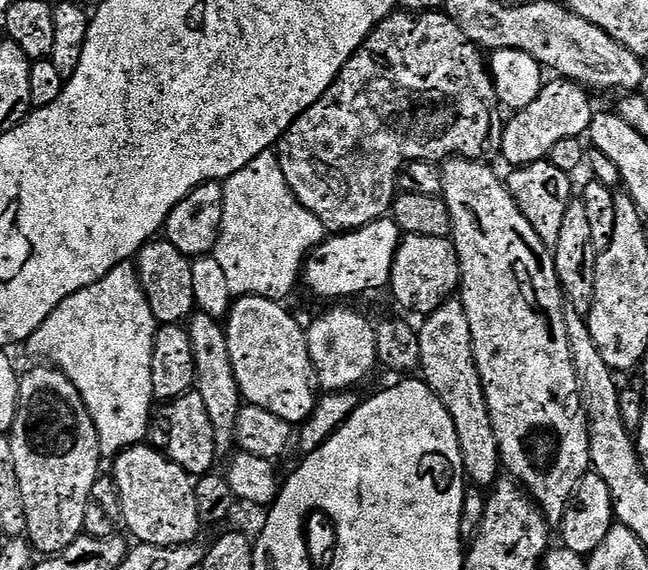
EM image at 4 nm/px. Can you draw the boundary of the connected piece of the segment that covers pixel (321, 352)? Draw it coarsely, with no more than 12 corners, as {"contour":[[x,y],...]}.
{"contour":[[334,306],[308,324],[316,383],[355,389],[378,368],[373,321]]}

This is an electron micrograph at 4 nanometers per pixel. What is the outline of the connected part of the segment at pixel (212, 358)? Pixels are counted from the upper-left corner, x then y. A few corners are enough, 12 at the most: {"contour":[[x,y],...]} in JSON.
{"contour":[[190,320],[196,388],[217,445],[233,443],[242,409],[225,325]]}

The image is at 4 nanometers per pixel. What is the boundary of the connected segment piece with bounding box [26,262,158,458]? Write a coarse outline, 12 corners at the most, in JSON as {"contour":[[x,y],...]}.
{"contour":[[131,263],[26,341],[109,458],[143,445],[158,321]]}

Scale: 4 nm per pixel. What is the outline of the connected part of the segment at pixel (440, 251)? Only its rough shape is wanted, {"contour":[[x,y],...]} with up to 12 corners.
{"contour":[[405,235],[388,284],[421,316],[460,286],[453,243]]}

